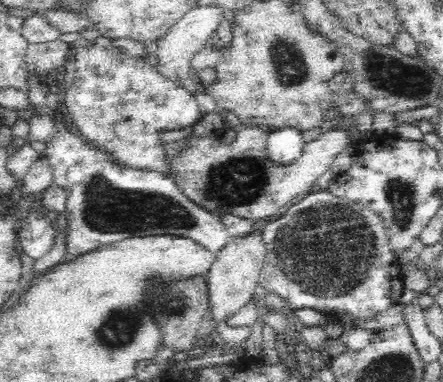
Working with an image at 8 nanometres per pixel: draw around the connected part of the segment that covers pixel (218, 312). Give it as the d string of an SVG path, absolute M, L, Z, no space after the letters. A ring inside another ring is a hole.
M254 222L252 229L244 237L235 237L216 252L215 260L206 275L210 294L210 314L216 323L234 316L244 305L250 303L255 285L260 279L260 271L267 254L260 223Z

